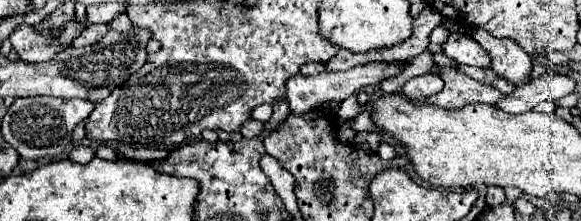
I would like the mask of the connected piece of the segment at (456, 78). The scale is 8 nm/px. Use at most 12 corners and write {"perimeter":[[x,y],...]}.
{"perimeter":[[434,64],[444,88],[430,98],[442,108],[472,102],[494,106],[496,88],[476,82],[456,68]]}

